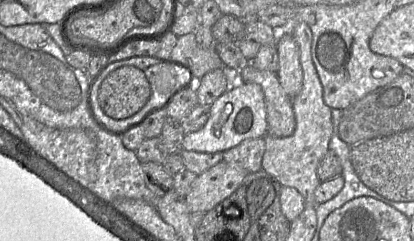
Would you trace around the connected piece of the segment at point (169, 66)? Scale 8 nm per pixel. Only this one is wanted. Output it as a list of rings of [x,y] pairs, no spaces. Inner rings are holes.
[[[131,57],[131,58],[107,65],[96,78],[91,80],[90,93],[89,93],[90,108],[93,116],[95,117],[95,119],[98,121],[100,125],[102,125],[108,131],[111,131],[117,134],[122,134],[129,128],[140,124],[150,112],[159,110],[160,107],[163,107],[165,104],[167,104],[167,102],[176,92],[178,92],[183,88],[186,88],[187,86],[190,85],[190,83],[192,83],[192,74],[188,68],[184,67],[181,64],[178,64],[172,61],[160,61],[156,57]],[[125,66],[133,66],[144,72],[151,86],[151,96],[148,102],[146,103],[146,105],[135,115],[127,119],[115,120],[115,119],[112,119],[111,117],[108,117],[100,108],[98,103],[98,90],[101,83],[110,72],[112,72],[118,67],[125,67]]]

